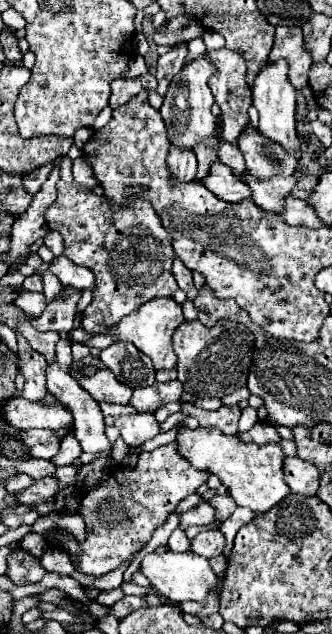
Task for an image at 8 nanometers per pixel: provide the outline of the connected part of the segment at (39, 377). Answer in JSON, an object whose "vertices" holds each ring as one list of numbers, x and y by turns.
{"vertices":[[17,336,19,342,19,370,25,378,25,386,23,386,23,398,37,402,43,396,47,396,47,384,45,384,45,366,47,360,45,356,39,356,35,350,31,350,31,346,27,344,27,340,23,340,23,336]]}

